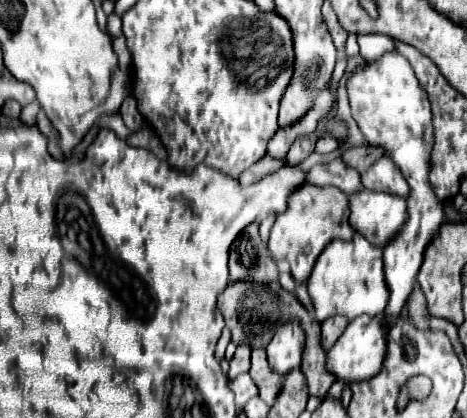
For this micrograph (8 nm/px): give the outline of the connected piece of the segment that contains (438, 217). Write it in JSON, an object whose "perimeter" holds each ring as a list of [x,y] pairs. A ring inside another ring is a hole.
{"perimeter":[[[388,52],[378,60],[364,62],[364,66],[358,68],[348,80],[348,98],[352,106],[352,118],[362,130],[366,142],[370,146],[382,148],[384,156],[394,160],[410,186],[410,194],[406,200],[408,220],[404,222],[402,230],[398,230],[396,238],[392,238],[384,248],[384,274],[390,288],[390,302],[384,310],[384,318],[396,320],[406,306],[408,294],[412,292],[416,274],[424,260],[426,246],[432,242],[438,230],[446,222],[450,222],[442,208],[442,202],[434,196],[428,182],[430,146],[434,142],[432,106],[426,90],[414,76],[412,66],[398,52]]]}

